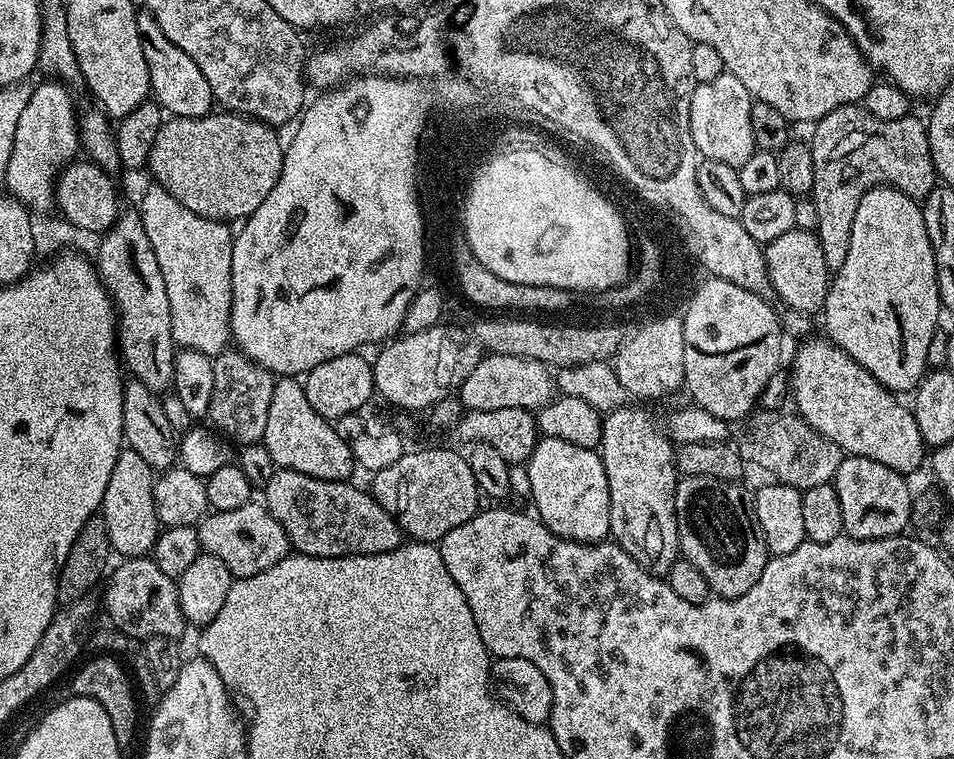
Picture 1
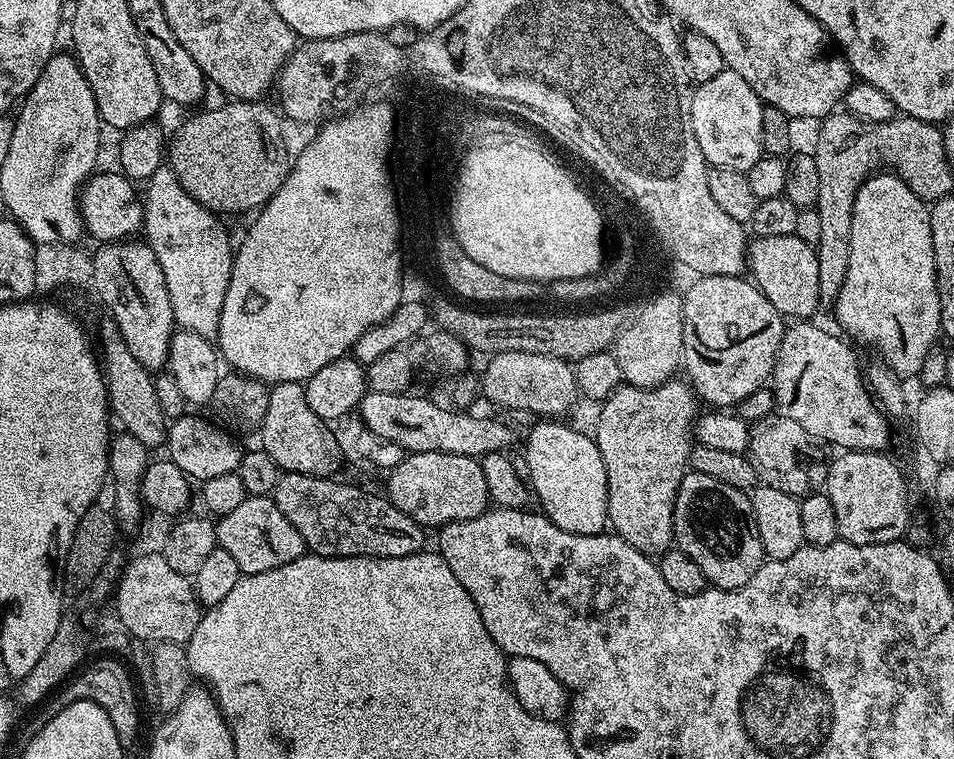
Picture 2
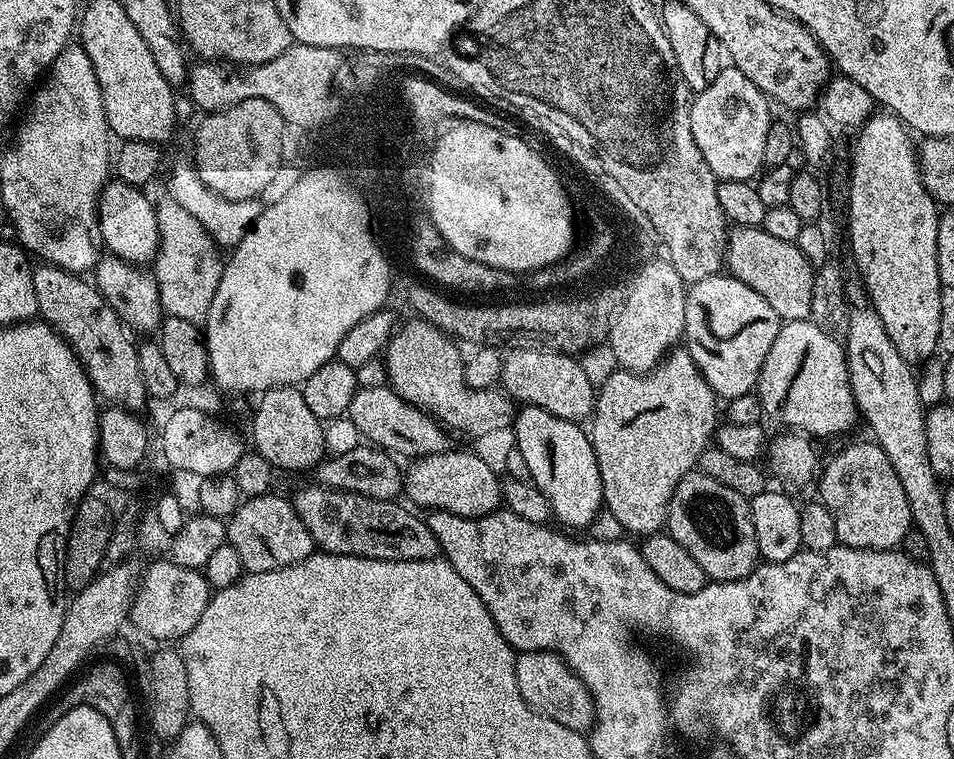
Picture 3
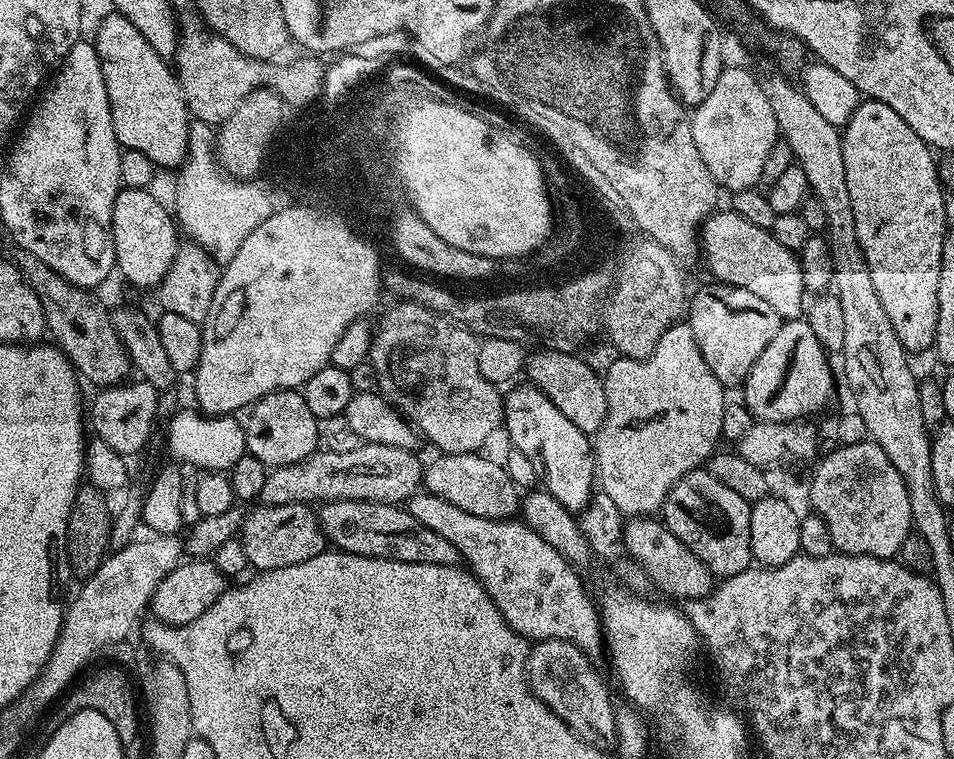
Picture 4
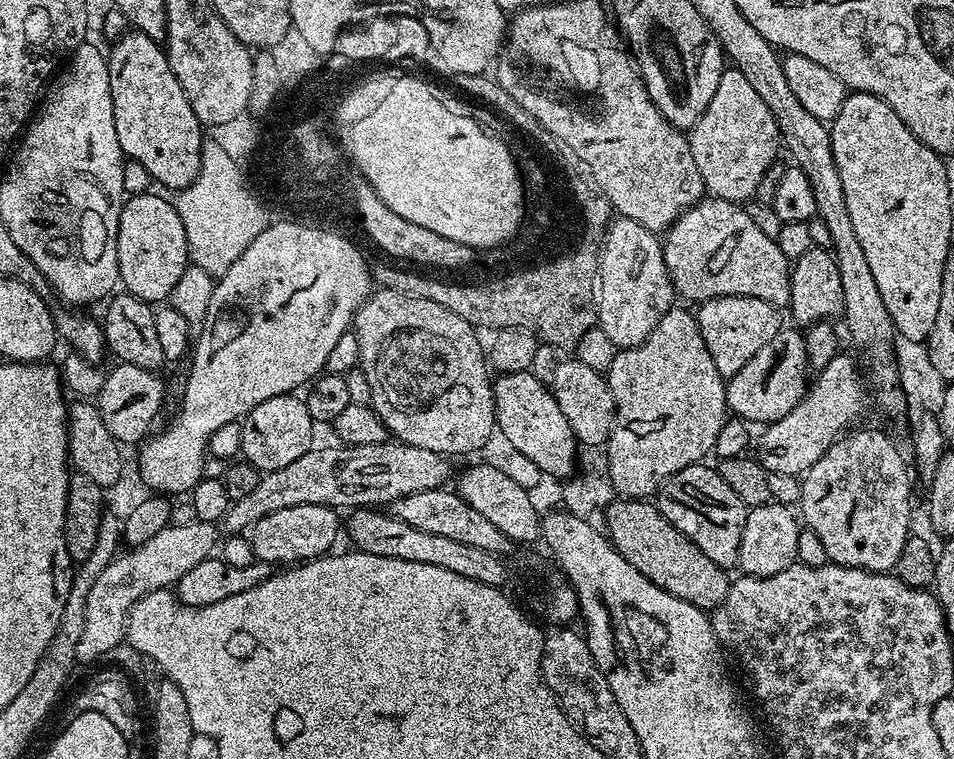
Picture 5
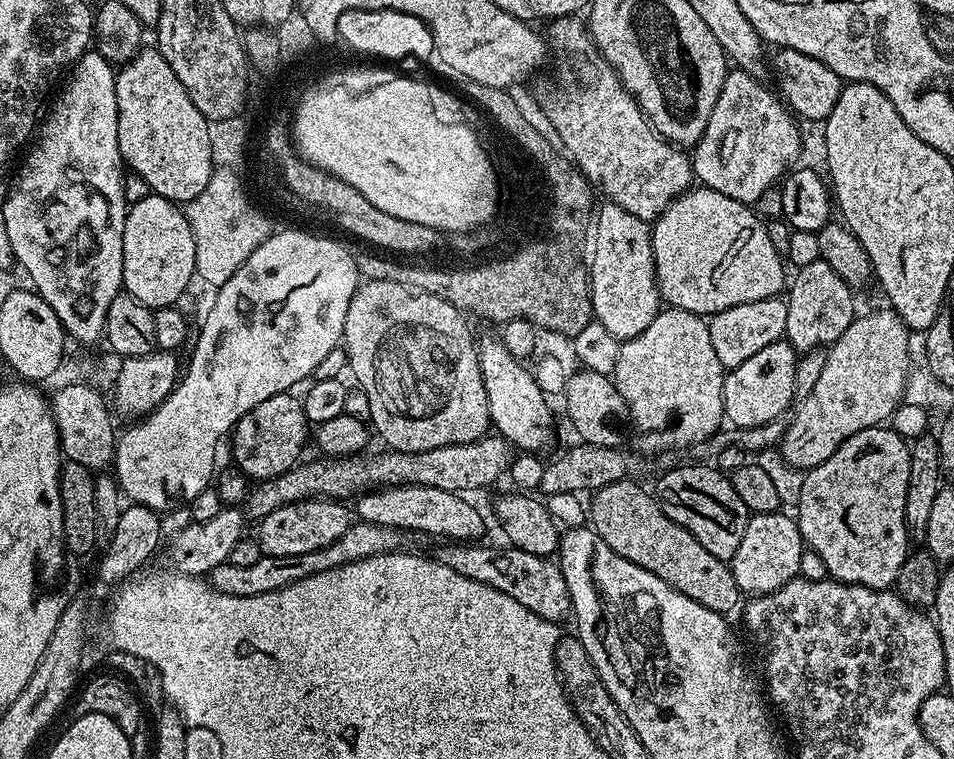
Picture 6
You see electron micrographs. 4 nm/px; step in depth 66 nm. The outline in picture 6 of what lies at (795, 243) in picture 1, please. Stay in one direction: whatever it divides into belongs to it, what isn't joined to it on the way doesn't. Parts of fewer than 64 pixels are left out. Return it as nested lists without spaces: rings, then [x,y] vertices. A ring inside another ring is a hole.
[[[693,187],[672,202],[651,225],[651,230],[656,281],[665,305],[711,318],[722,310],[730,310],[746,302],[771,300],[785,291],[786,264],[782,253],[774,250],[774,242],[770,242],[767,223],[749,205],[726,198],[726,194],[718,194],[718,190]]]

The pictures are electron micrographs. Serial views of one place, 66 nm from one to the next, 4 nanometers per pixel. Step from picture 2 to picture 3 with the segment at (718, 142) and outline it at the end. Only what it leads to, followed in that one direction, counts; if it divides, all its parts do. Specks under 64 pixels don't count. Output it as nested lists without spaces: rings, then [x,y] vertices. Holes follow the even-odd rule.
[[[724,66],[718,78],[695,93],[691,102],[690,134],[694,134],[694,142],[698,142],[698,150],[702,150],[702,158],[706,158],[706,166],[710,166],[717,181],[751,181],[765,167],[762,149],[766,147],[766,133],[774,119],[774,113],[768,109],[768,97],[742,70]]]

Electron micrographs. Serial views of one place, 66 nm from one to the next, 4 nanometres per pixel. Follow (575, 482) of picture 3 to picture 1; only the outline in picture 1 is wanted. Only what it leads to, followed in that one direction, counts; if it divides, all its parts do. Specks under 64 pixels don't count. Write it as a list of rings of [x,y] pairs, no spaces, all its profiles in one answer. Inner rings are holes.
[[[544,436],[537,439],[526,467],[535,515],[556,536],[579,544],[599,544],[609,535],[610,486],[599,451]]]

